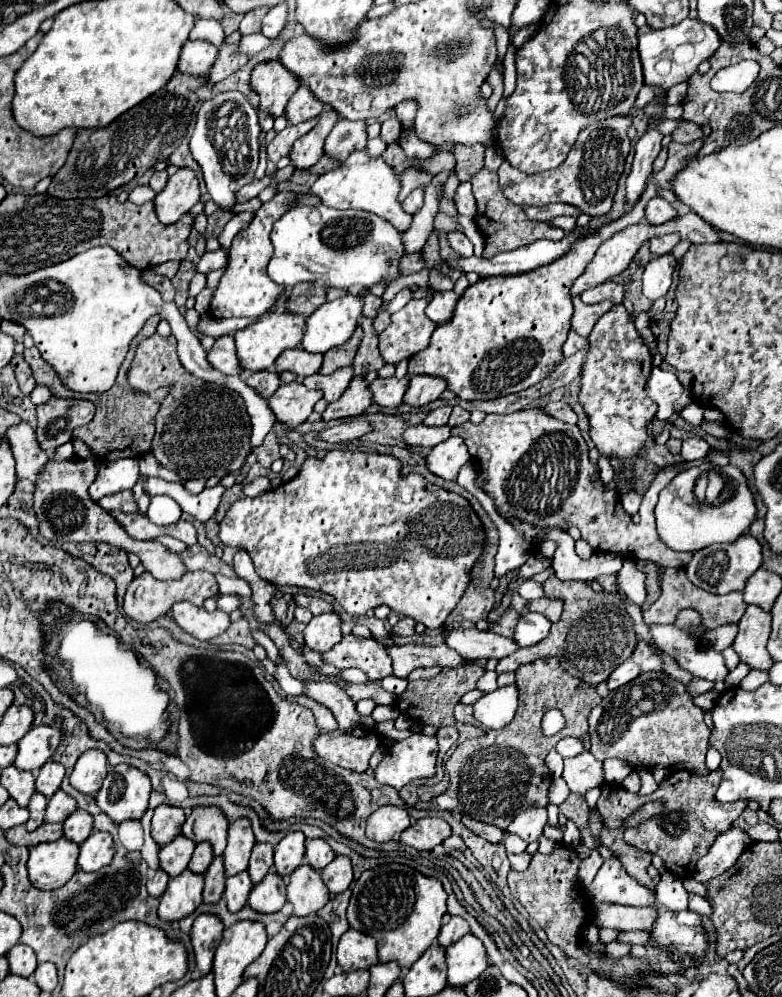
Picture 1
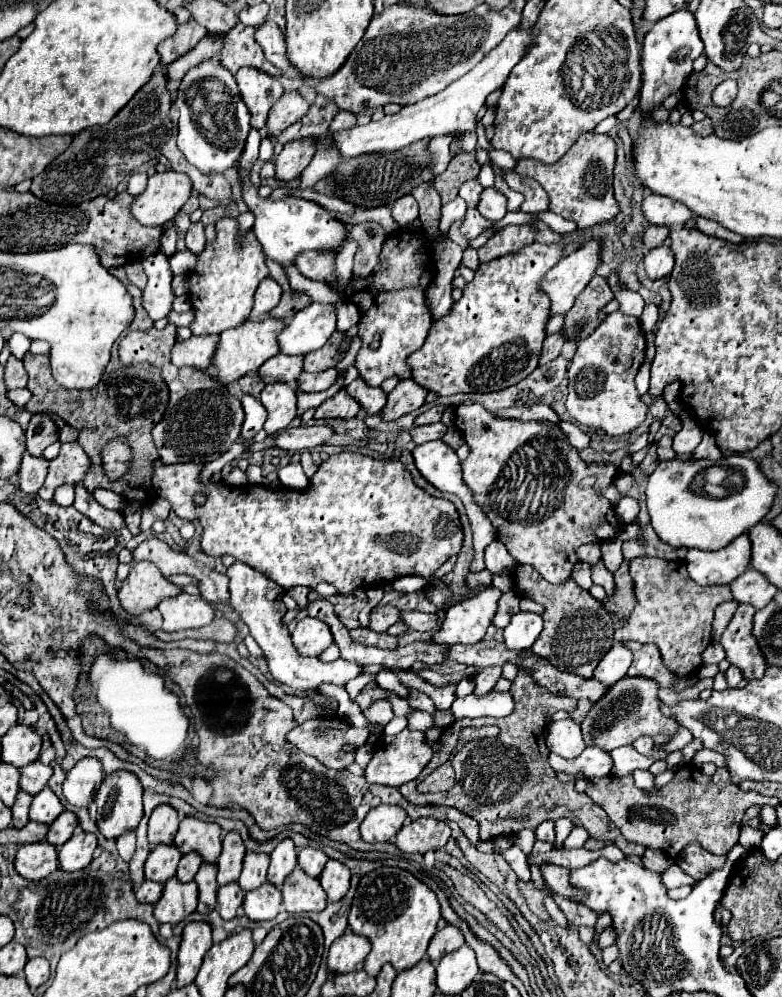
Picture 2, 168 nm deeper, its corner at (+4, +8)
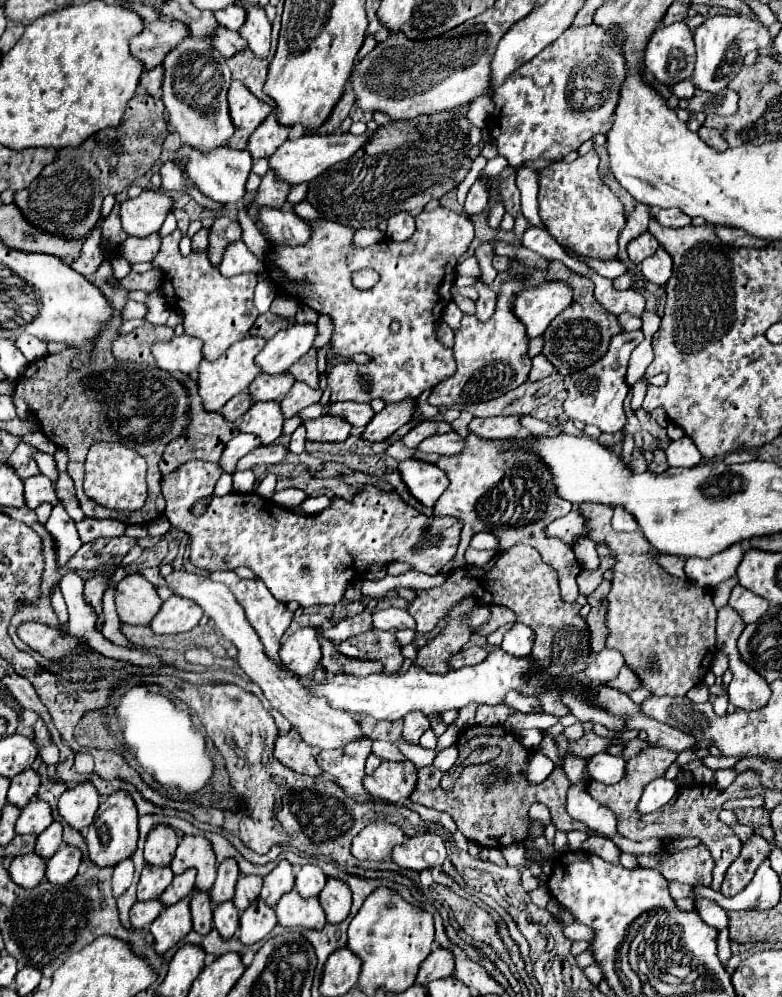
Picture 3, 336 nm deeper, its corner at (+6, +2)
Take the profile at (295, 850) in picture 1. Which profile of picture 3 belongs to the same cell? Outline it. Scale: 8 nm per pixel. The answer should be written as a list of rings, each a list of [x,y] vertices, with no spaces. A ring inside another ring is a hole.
[[[283,859],[279,865],[263,879],[263,889],[261,889],[261,899],[269,905],[275,907],[277,901],[293,889],[293,867]]]

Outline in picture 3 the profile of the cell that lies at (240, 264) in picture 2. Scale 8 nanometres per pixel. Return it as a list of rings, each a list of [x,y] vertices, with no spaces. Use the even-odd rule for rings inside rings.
[[[176,229],[163,237],[163,245],[151,263],[163,273],[161,291],[167,305],[171,309],[179,307],[183,313],[185,333],[203,341],[203,359],[215,361],[225,353],[229,345],[237,343],[249,333],[259,315],[253,305],[257,275],[245,273],[237,277],[223,277],[219,269],[211,267],[211,263],[207,261],[207,253],[191,253],[187,257],[181,257],[181,253],[175,250],[179,246],[180,236],[183,236],[182,232]]]

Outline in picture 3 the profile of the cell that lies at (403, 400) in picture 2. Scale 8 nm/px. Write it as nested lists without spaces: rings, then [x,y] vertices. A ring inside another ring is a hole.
[[[403,401],[403,405],[385,405],[381,413],[377,413],[369,425],[363,429],[361,439],[375,443],[375,441],[385,441],[389,439],[397,429],[401,429],[405,423],[411,421],[415,409],[415,401]]]

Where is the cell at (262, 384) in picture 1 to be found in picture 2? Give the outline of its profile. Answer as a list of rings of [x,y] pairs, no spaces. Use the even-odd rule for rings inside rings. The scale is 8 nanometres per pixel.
[[[251,373],[251,375],[245,375],[239,379],[239,385],[241,385],[241,391],[243,393],[249,393],[249,395],[259,395],[259,391],[265,387],[265,383],[261,383],[259,375],[257,373]]]

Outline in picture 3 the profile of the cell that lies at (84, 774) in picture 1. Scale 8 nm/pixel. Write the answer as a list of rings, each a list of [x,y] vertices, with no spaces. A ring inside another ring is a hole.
[[[91,783],[75,785],[75,789],[69,789],[59,799],[59,815],[67,821],[69,827],[77,831],[83,831],[93,823],[97,807],[99,793],[95,793],[95,787]]]

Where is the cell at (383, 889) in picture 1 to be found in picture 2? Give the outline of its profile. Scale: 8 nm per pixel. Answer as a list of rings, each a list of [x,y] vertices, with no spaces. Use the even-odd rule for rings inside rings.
[[[379,867],[361,877],[349,911],[349,927],[367,937],[373,945],[365,959],[365,971],[375,977],[385,963],[391,963],[397,973],[413,967],[425,957],[439,919],[437,895],[409,871],[399,867]]]

